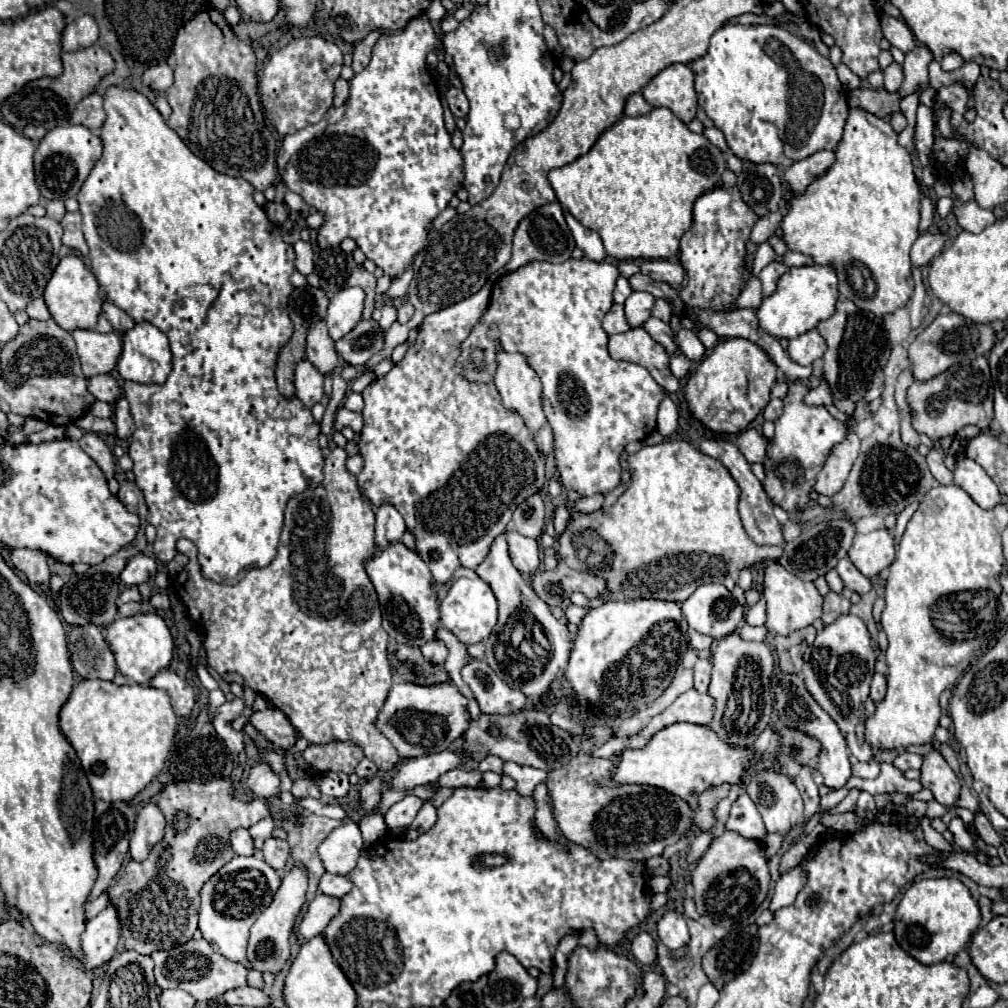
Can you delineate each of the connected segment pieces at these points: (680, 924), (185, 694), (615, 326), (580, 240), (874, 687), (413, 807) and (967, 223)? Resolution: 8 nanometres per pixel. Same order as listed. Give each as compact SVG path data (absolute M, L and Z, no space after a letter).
M668 911L658 921L658 937L668 949L680 949L690 941L686 919L680 911Z
M160 671L150 681L150 685L170 693L172 707L174 707L174 713L178 717L188 717L192 713L192 709L194 709L194 689L190 687L190 683L186 679L178 677L172 671Z
M612 305L612 309L606 313L604 321L602 321L602 327L608 335L614 335L614 333L624 333L630 329L630 325L626 323L624 319L624 309L622 305Z
M564 211L564 213L566 213L566 221L568 221L568 227L570 227L572 235L574 235L576 245L586 253L588 259L592 259L592 261L604 261L606 251L604 251L604 245L602 245L598 233L592 233L592 229L582 227L568 211Z
M876 673L872 679L872 685L870 685L870 697L876 703L876 701L884 699L884 693L886 693L886 677L882 673Z
M406 795L400 803L392 805L392 807L386 811L386 815L384 815L386 825L388 825L388 831L390 831L390 829L406 829L406 827L410 827L410 823L414 821L416 813L422 809L424 803L426 803L426 801L422 801L422 799L416 797L416 795Z
M952 197L954 199L954 215L958 219L958 225L964 229L964 231L970 231L970 233L980 233L984 227L992 225L996 221L994 213L990 209L982 209L976 201L962 201L958 197Z

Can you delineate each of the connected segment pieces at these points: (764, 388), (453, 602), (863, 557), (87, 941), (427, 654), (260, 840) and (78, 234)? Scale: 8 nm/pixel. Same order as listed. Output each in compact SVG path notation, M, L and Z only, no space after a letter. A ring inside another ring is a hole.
M742 337L726 339L720 341L706 359L702 359L696 373L688 379L686 401L694 417L710 431L732 435L744 431L746 425L766 407L770 401L770 389L776 383L776 371L778 367L760 345Z
M468 577L456 579L452 583L448 595L440 603L440 621L442 621L442 625L450 633L454 633L464 645L474 645L474 643L486 641L488 635L492 633L494 625L496 625L496 615L498 615L496 597L494 597L490 585L486 581L482 581L480 577L476 577L476 579L468 579Z
M886 527L872 533L856 533L848 557L866 577L874 577L896 559L894 535Z
M108 905L94 919L88 921L82 933L82 963L88 969L108 963L120 943L120 917L118 907Z
M428 643L424 645L422 649L422 657L430 663L430 665L436 665L436 667L442 667L446 657L448 657L448 649L442 645L442 643Z
M272 815L260 819L256 825L250 827L250 835L252 835L252 839L254 839L256 849L262 849L264 841L266 841L268 837L272 837L272 831L274 831L274 817L272 817Z
M66 213L64 219L60 221L62 227L64 227L64 237L62 237L62 243L68 245L70 249L78 251L84 261L88 263L86 255L88 255L88 245L86 245L86 239L82 235L82 217L80 213Z

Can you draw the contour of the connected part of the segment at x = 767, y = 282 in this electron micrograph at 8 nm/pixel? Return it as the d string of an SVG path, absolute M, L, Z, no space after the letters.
M773 261L770 264L766 265L762 271L760 271L760 281L762 281L762 291L764 295L772 295L776 291L776 285L778 285L778 279L782 277L782 273L787 271L788 268L783 264L777 261Z

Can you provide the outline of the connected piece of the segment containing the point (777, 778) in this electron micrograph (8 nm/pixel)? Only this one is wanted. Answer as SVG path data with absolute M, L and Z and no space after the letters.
M760 771L750 775L750 785L748 785L748 795L756 803L758 811L762 813L764 825L768 833L788 833L794 825L804 823L804 803L802 797L796 789L796 785L782 773L774 771Z

